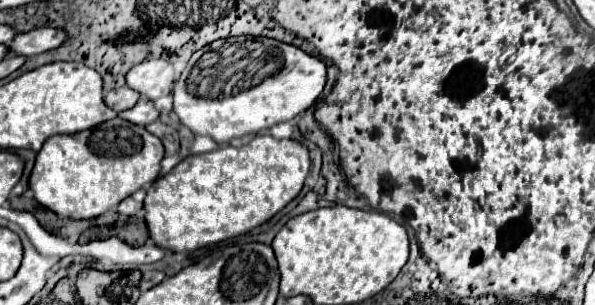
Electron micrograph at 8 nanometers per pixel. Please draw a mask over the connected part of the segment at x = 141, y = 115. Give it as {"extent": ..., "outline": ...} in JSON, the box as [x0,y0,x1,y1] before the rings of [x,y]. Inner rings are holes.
{"extent":[119,96,159,126],"outline":[[[145,96],[139,98],[139,102],[131,108],[131,110],[125,110],[119,114],[123,120],[129,120],[133,124],[141,124],[141,126],[147,126],[151,122],[155,122],[159,118],[159,112],[157,108],[153,106],[151,100],[147,100]]]}

